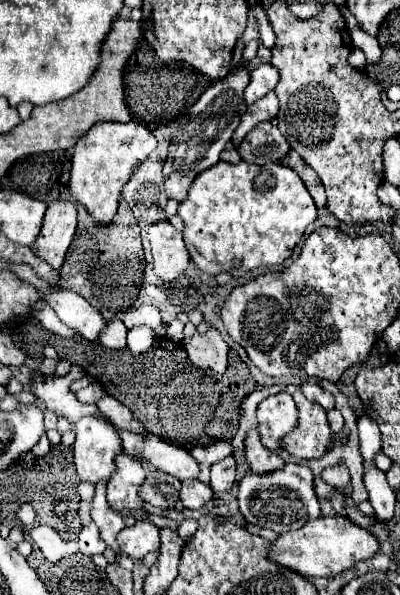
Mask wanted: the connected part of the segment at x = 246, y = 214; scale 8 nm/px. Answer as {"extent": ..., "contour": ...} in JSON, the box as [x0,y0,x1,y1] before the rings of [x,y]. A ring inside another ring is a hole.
{"extent":[178,160,316,278],"contour":[[[220,160],[216,166],[212,166],[212,170],[204,170],[204,174],[196,178],[196,184],[192,184],[192,190],[188,192],[188,198],[180,204],[178,214],[186,222],[184,242],[188,246],[192,262],[202,272],[228,272],[234,278],[240,278],[252,268],[282,264],[286,258],[290,258],[308,224],[316,220],[316,204],[300,178],[282,164],[258,166],[250,162],[228,164]]]}

